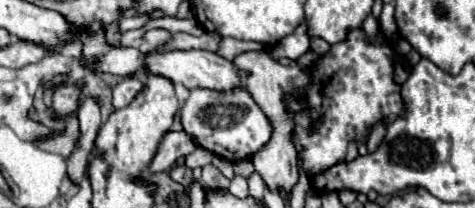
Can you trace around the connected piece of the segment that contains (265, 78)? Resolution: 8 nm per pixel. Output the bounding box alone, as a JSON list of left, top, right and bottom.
[234,52,310,192]

